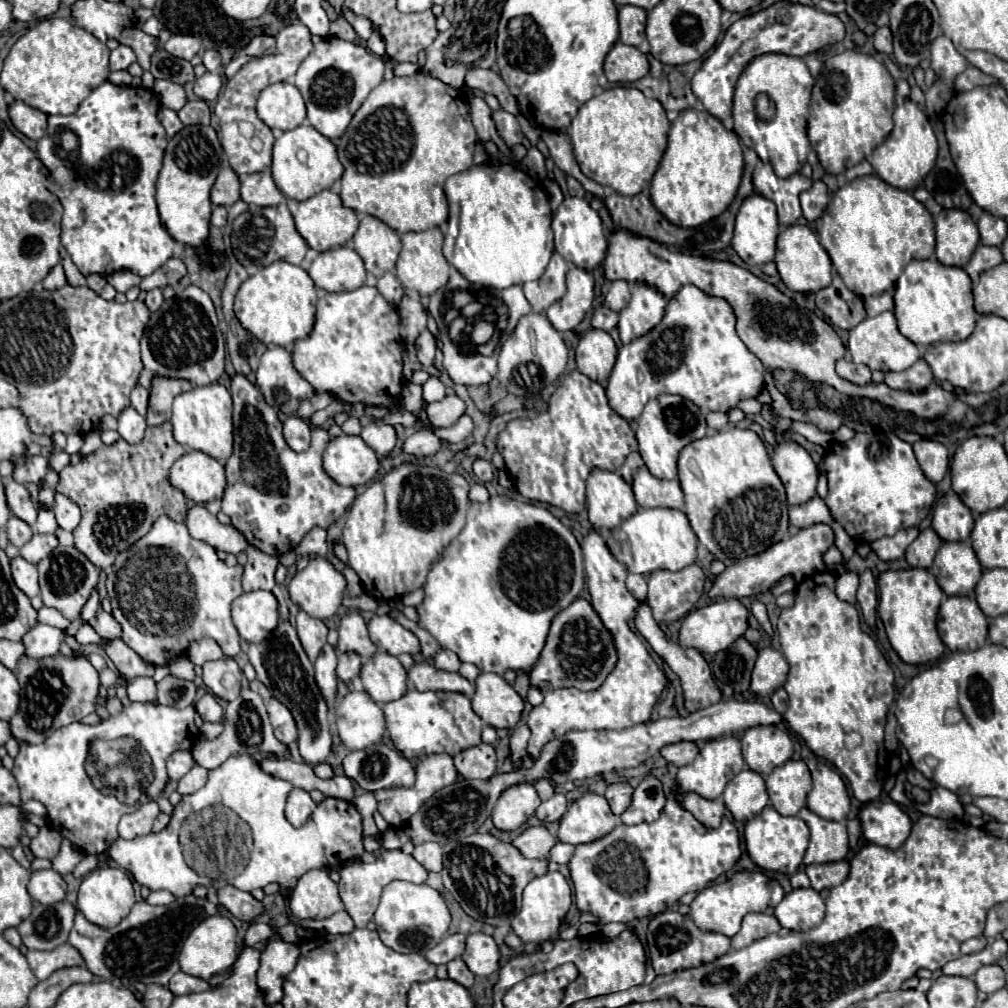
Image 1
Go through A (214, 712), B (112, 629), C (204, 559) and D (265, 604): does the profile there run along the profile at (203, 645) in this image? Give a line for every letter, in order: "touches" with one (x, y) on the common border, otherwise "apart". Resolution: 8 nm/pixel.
A: apart
B: apart
C: touches (206, 637)
D: apart

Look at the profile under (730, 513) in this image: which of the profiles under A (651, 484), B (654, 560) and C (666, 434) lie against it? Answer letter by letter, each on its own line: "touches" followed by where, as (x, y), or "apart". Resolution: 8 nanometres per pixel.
A: touches (683, 497)
B: touches (690, 525)
C: touches (690, 442)

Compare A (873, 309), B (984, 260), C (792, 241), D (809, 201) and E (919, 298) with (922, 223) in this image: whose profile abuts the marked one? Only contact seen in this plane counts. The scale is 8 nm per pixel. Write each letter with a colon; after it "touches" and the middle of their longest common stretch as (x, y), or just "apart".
A: touches (879, 293)
B: apart
C: touches (825, 250)
D: touches (825, 209)
E: touches (906, 266)

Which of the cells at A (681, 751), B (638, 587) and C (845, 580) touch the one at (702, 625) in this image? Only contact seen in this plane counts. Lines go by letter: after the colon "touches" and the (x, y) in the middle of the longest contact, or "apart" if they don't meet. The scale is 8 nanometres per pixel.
A: apart
B: apart
C: apart

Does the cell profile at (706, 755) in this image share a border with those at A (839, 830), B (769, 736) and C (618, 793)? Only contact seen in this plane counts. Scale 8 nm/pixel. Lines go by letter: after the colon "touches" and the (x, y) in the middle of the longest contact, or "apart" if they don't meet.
A: apart
B: touches (741, 751)
C: apart

